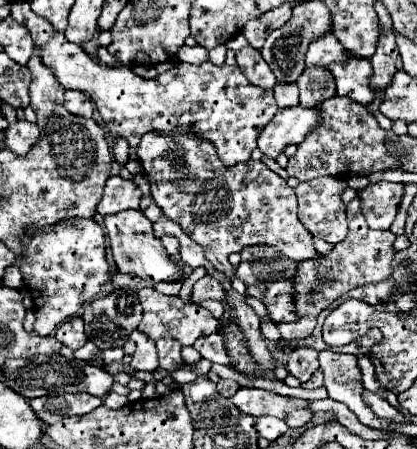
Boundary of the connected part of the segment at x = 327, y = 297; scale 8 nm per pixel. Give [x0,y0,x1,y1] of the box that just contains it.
[277,197,395,339]

